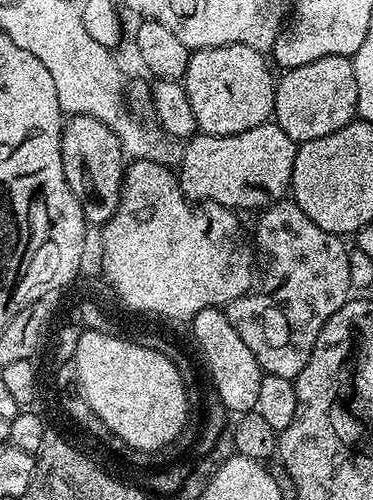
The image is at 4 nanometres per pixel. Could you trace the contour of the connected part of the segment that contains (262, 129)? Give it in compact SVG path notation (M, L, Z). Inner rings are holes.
M276 122L243 130L243 134L198 134L184 145L179 161L179 183L191 202L222 204L225 208L260 210L277 203L290 191L297 144Z

